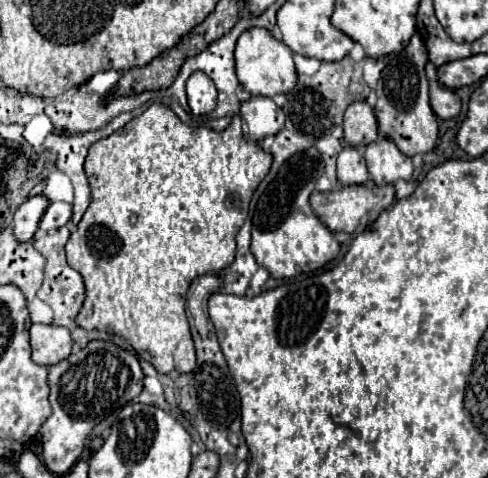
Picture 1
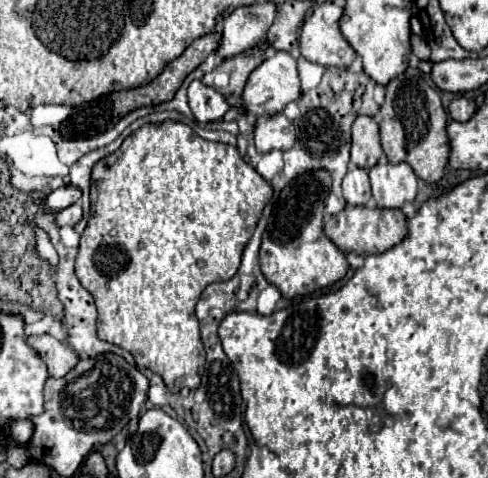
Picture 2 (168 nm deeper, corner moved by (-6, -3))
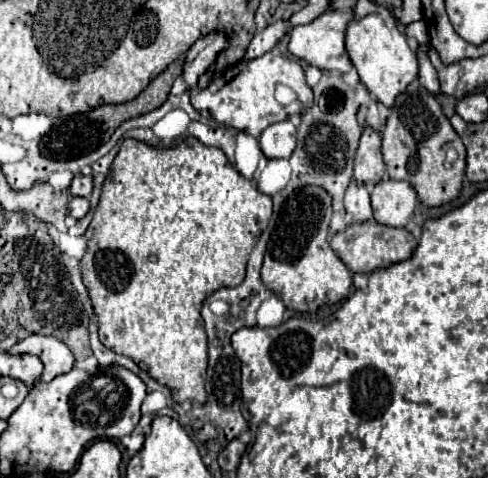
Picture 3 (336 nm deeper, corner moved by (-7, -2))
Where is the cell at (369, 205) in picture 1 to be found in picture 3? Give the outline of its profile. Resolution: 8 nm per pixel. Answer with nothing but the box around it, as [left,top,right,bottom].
[331,221,417,273]

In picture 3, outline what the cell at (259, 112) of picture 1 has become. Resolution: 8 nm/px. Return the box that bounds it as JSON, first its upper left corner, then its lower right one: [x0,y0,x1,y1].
[259,121,297,159]

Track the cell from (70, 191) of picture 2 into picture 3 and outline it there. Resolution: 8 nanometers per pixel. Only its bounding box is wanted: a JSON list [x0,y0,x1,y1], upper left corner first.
[69,175,93,197]

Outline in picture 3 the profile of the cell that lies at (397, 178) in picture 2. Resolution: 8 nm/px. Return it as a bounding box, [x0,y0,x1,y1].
[371,177,417,227]

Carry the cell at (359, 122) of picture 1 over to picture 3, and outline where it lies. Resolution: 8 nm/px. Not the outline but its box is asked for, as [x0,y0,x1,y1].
[355,127,385,183]

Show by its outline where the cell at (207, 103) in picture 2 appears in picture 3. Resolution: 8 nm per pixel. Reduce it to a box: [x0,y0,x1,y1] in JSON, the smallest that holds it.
[191,53,313,137]

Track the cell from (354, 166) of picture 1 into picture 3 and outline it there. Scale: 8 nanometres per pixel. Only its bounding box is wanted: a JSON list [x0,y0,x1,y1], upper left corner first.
[345,181,373,223]

